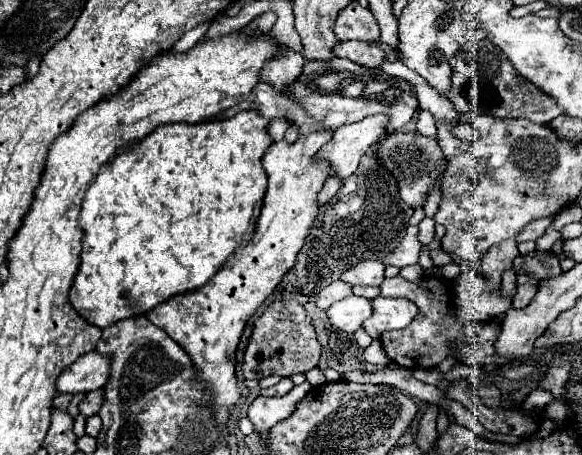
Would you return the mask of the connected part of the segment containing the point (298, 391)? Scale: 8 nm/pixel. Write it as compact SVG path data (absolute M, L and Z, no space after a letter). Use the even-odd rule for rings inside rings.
M308 381L300 385L295 385L289 394L281 396L281 398L267 398L267 396L259 396L255 398L255 402L249 406L249 420L253 422L255 430L259 434L267 434L267 430L271 426L275 426L277 422L281 422L283 418L287 418L289 414L293 414L297 402L304 398L313 387Z

